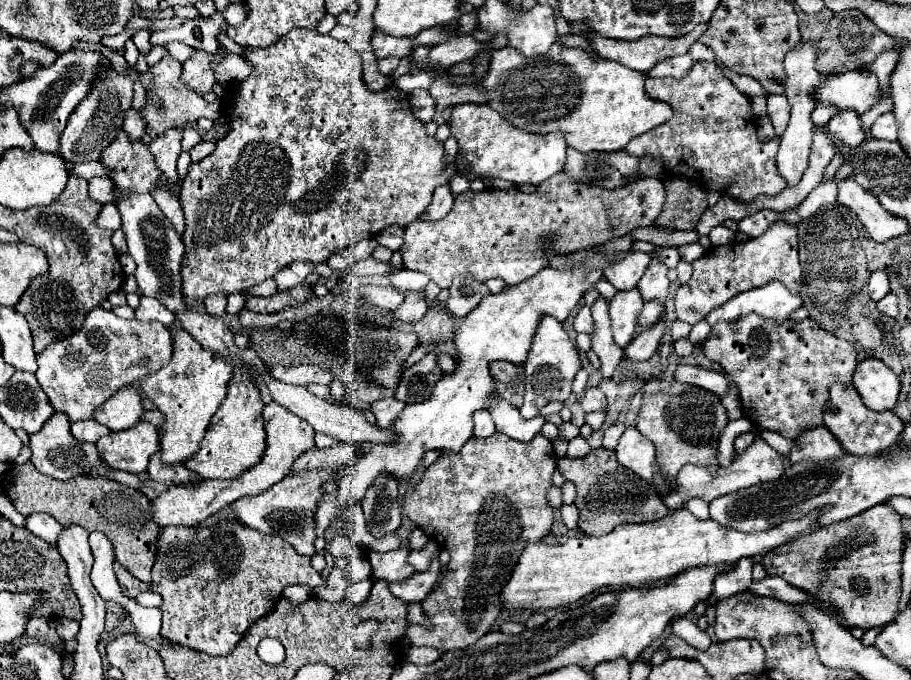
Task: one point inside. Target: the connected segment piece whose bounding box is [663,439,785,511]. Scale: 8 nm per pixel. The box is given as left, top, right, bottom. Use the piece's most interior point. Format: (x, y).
(760, 463)

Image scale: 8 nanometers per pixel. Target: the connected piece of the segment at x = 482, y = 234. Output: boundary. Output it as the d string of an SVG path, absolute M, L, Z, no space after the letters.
M639 157L637 177L645 177L645 179L639 179L639 181L635 181L635 183L631 183L633 179L625 179L623 185L627 185L627 183L629 183L629 185L627 185L627 187L619 187L619 189L585 187L585 185L579 185L579 183L571 181L571 179L569 179L567 175L563 175L563 173L557 173L557 175L549 177L547 181L543 181L543 183L537 187L537 191L535 191L533 195L527 195L527 193L519 191L517 187L513 187L513 189L509 189L509 191L503 191L503 189L485 189L485 191L479 191L479 193L469 189L469 191L459 193L459 195L455 197L453 209L451 209L443 219L439 219L439 221L423 221L423 219L421 219L421 221L411 223L411 225L405 229L405 237L403 237L405 241L403 241L401 249L399 249L399 253L401 253L401 257L403 257L403 267L405 267L405 269L411 269L411 271L427 273L427 275L431 277L431 281L435 281L441 289L449 289L449 287L451 287L451 281L453 281L453 277L455 277L457 273L471 273L477 281L487 281L487 279L491 279L491 277L501 277L507 285L517 285L517 283L525 281L527 277L539 273L539 269L547 267L547 259L545 259L545 255L543 255L543 251L541 251L541 245L539 245L539 237L541 237L541 235L557 235L559 241L555 243L555 249L561 251L561 253L565 253L565 251L579 251L579 249L595 249L595 245L605 245L605 243L611 241L613 237L617 239L617 237L625 235L627 231L631 231L633 227L647 227L647 225L653 225L653 221L655 221L655 217L661 213L661 207L663 207L663 201L665 201L665 189L663 189L663 183L659 181L659 179L663 177L663 173L665 173L663 161L657 161L655 157Z

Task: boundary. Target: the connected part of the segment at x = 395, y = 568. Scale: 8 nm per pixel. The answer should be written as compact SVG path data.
M397 547L387 553L377 553L373 549L363 549L363 555L371 563L373 577L383 581L407 581L415 575L415 569L409 565L407 557L411 553L411 547Z

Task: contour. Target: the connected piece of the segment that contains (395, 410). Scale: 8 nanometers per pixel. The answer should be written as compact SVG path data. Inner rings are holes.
M389 397L389 399L379 399L371 405L371 411L375 413L377 417L377 425L379 427L389 427L397 421L399 417L399 411L405 409L405 403L397 401L395 397Z

